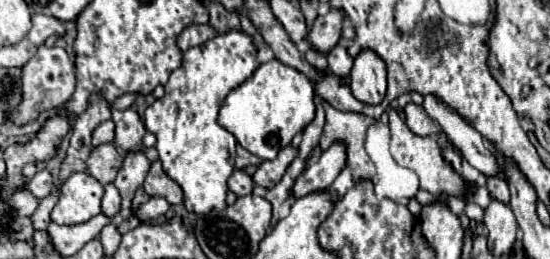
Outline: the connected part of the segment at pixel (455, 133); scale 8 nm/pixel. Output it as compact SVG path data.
M425 96L423 102L425 112L441 126L441 130L447 134L447 138L459 148L459 152L465 156L465 160L477 168L485 176L497 176L501 172L501 166L489 148L489 144L483 140L483 136L469 126L455 110L447 108L439 102L435 96Z

